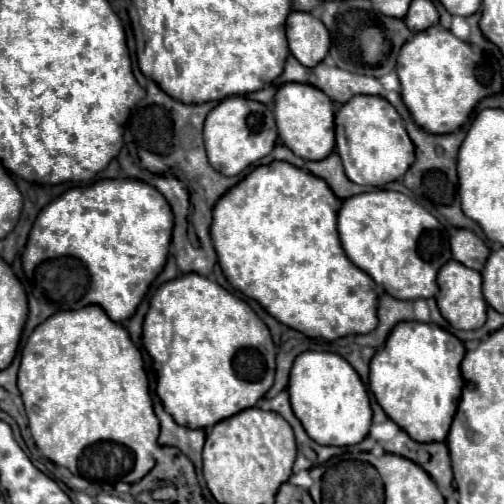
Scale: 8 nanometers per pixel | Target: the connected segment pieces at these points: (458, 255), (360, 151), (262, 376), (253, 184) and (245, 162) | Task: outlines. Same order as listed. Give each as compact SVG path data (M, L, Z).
M458 230L450 238L450 248L452 248L454 260L478 272L484 268L484 262L488 260L488 254L490 254L486 244L470 230Z
M358 94L350 98L350 102L346 102L335 115L335 138L335 151L342 158L346 176L362 186L384 186L388 182L394 182L402 178L414 162L414 144L404 130L402 118L394 110L394 106L390 106L390 102L384 100L382 96Z
M182 274L156 290L144 318L142 344L152 358L156 394L162 400L164 410L174 422L186 428L212 428L214 424L252 408L274 382L276 346L266 324L242 298L200 274Z
M272 162L254 168L238 186L224 194L212 210L210 236L218 254L218 264L234 290L256 300L278 322L310 336L336 340L348 334L368 334L378 324L376 282L356 268L338 238L336 214L340 200L330 186L288 162Z
M230 96L224 98L216 108L210 110L204 123L204 144L208 152L208 160L214 170L224 176L236 176L266 158L276 144L276 124L272 110L256 100L246 96Z

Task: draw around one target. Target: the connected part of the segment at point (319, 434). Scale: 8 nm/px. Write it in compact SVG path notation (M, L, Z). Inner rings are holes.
M302 352L292 366L288 394L296 418L318 444L352 446L366 438L372 422L370 400L360 376L342 356L332 352Z

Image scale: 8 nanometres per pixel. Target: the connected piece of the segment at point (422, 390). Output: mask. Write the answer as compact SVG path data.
M400 322L390 332L386 346L378 350L370 362L370 390L376 396L382 410L416 442L442 442L448 436L460 394L462 394L462 372L460 362L466 354L464 344L448 330L436 324L424 322Z

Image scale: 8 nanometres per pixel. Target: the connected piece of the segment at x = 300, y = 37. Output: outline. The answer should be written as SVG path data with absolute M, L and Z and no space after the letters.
M292 12L286 20L286 38L292 56L304 66L316 66L330 48L326 26L308 12Z

